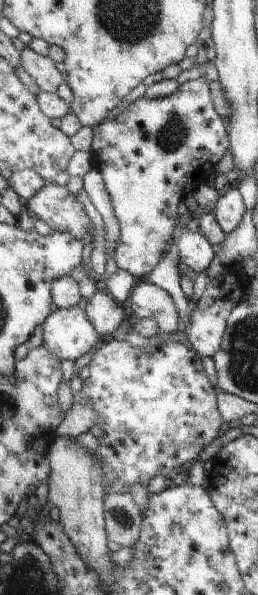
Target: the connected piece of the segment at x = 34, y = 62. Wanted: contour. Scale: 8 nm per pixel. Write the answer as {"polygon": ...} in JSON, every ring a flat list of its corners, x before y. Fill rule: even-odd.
{"polygon":[[27,46,22,51,22,67,43,92,58,93,65,83,65,73,55,67,51,57,39,55]]}

